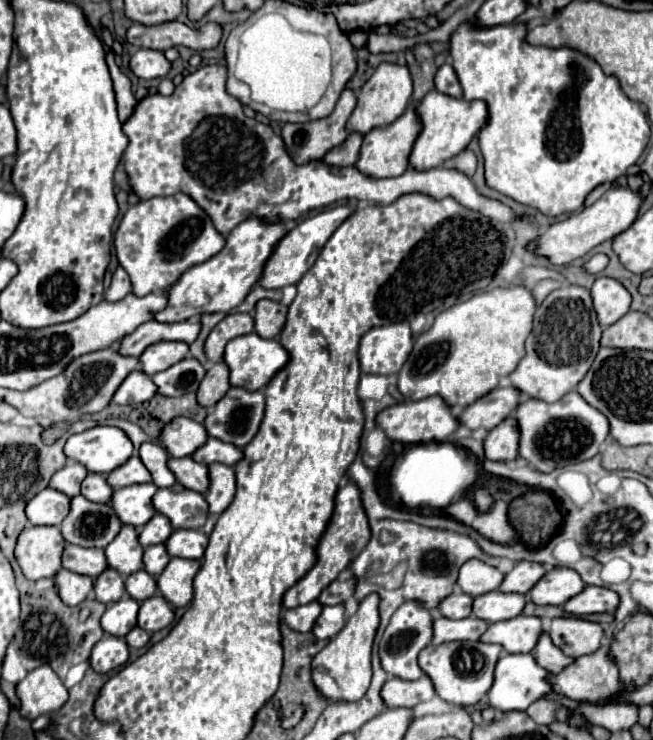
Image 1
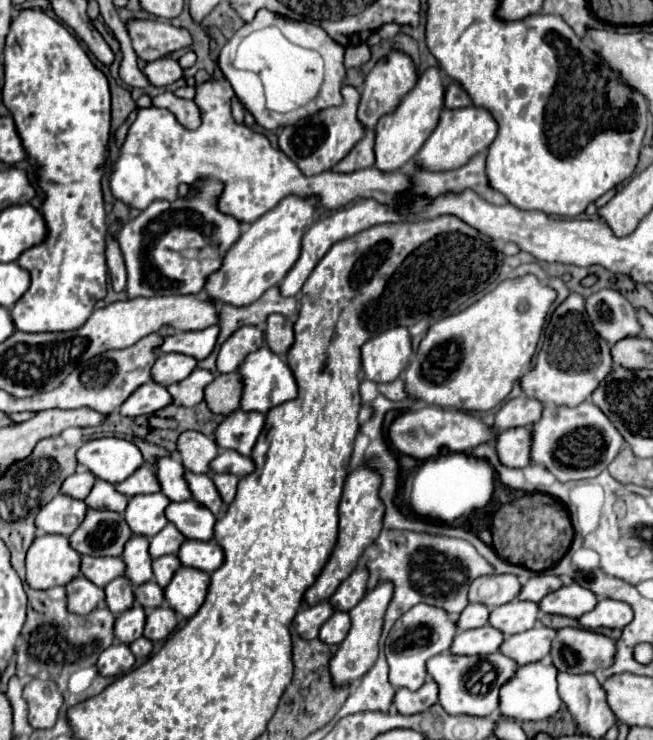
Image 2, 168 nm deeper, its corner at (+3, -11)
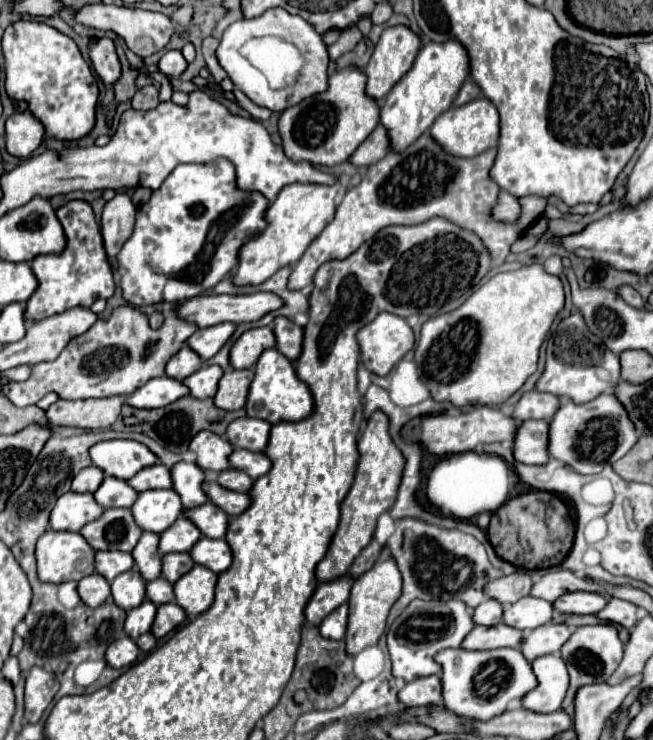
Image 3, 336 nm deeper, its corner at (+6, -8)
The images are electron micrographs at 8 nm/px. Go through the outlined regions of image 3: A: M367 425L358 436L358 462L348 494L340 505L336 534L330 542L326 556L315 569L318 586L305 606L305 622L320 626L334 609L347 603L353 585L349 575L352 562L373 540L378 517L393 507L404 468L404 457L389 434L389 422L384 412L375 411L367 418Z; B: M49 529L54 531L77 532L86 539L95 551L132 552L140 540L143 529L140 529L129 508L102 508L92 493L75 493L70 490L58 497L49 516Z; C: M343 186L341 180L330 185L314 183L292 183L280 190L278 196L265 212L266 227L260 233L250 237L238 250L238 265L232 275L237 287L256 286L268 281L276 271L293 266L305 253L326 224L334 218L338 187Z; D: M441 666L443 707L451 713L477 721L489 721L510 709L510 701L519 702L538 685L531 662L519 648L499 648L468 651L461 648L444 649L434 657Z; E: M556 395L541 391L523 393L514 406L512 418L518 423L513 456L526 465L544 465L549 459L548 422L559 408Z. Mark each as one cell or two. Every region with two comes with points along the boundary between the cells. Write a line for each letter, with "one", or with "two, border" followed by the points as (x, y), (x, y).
A: two, border (348, 574), (328, 582), (319, 582)
B: two, border (104, 509), (95, 519), (90, 520), (77, 532)
C: one
D: one
E: two, border (547, 422), (542, 419), (527, 419), (518, 423)

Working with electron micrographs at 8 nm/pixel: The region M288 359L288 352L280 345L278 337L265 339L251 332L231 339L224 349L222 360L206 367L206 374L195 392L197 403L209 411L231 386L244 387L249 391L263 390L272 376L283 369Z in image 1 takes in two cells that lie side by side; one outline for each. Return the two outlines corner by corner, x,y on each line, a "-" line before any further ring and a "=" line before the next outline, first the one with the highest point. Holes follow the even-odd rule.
251,332
231,339
224,349
223,363
228,366
229,382
233,387
244,387
249,391
263,390
272,376
281,371
288,361
288,352
280,345
279,338
265,339
=
223,360
206,367
206,374
195,392
198,405
208,411
213,410
216,402
220,401
231,387
229,374
229,368

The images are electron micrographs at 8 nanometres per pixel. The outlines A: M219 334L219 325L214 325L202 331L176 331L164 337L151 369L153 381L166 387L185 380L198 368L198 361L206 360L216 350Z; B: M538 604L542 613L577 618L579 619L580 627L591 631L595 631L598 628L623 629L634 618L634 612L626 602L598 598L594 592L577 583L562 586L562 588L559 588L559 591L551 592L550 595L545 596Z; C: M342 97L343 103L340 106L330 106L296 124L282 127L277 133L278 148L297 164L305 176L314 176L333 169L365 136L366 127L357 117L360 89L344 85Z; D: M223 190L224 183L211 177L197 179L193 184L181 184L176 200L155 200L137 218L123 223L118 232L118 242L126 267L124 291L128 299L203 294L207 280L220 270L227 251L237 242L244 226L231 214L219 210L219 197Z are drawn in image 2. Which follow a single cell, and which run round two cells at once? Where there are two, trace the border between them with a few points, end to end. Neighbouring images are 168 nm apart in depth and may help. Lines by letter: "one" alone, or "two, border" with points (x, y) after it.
A: two, border (158, 353), (177, 351), (192, 355), (198, 360)
B: two, border (600, 598), (592, 609), (578, 618)
C: one
D: one

